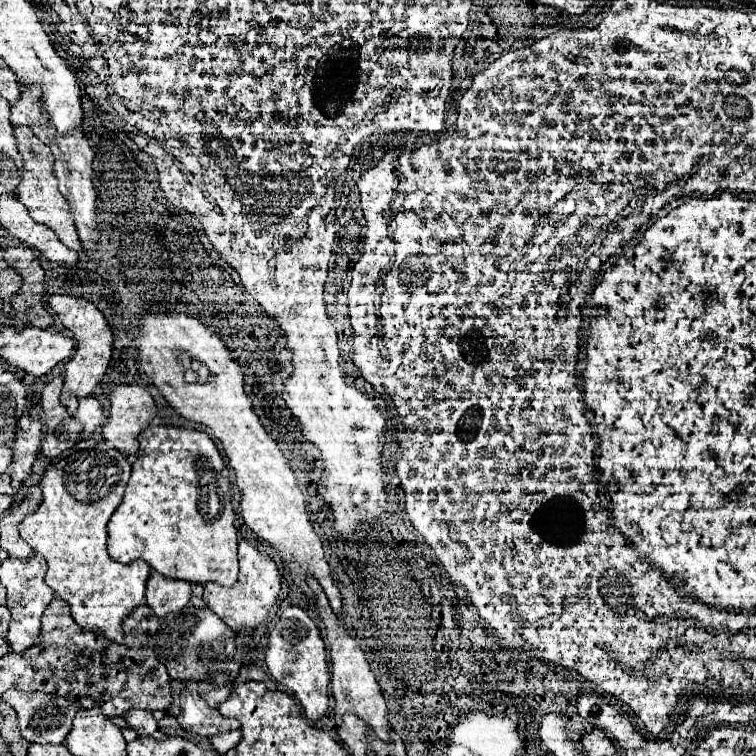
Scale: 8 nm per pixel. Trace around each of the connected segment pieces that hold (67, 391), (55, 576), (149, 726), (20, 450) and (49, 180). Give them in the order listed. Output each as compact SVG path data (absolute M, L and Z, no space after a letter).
M50 295L48 303L52 311L62 319L62 325L68 331L72 331L76 339L76 353L64 365L64 387L62 387L62 401L66 403L68 411L74 413L78 407L78 397L92 395L94 387L100 383L102 375L108 369L110 355L112 355L112 331L104 315L86 299L72 297L72 295Z
M78 441L72 445L68 451L64 451L56 463L52 463L42 481L42 503L38 511L30 513L24 517L20 523L20 535L30 547L40 553L46 559L48 571L46 571L46 585L54 589L54 593L64 599L70 605L74 621L92 633L100 633L112 641L122 641L122 621L124 617L138 605L144 603L144 593L146 593L146 579L150 575L150 567L146 561L136 561L130 565L116 563L110 559L106 551L106 525L120 505L128 477L130 477L130 461L118 453L118 449L104 447L104 441Z
M130 709L128 713L124 713L124 719L128 723L128 727L132 727L138 735L152 735L158 725L156 719L150 711L142 711L142 709Z
M32 421L28 429L16 431L16 437L12 441L12 463L8 469L14 489L20 489L24 479L30 475L40 449L40 441L42 441L42 425L38 421Z
M14 127L14 137L16 137L18 151L22 155L22 161L24 161L22 179L20 179L20 185L16 187L16 197L22 201L22 205L28 209L30 217L36 223L42 223L42 225L50 227L64 245L68 245L74 251L80 251L80 239L78 239L78 233L76 233L76 227L74 227L72 215L70 215L68 201L58 191L58 181L52 173L54 157L52 157L50 147L44 145L28 127Z

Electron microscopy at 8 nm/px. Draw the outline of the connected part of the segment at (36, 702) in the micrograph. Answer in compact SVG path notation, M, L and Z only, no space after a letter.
M16 689L4 691L2 699L16 711L18 715L18 725L20 733L26 741L30 743L62 743L72 729L72 719L78 711L78 705L72 701L66 701L64 697L58 695L48 695L48 693L22 693Z

